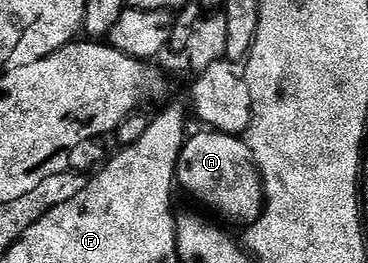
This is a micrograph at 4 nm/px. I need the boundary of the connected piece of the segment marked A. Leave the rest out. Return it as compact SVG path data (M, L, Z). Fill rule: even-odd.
M202 130L186 141L177 161L176 183L195 200L227 218L243 225L254 222L264 206L261 174L248 146L236 135Z

